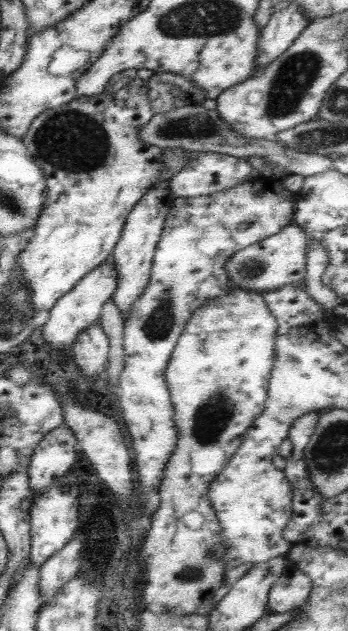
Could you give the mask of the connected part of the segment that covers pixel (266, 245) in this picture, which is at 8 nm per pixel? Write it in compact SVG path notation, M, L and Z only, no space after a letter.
M292 223L284 226L276 235L236 251L232 259L228 259L226 263L230 288L240 287L262 294L303 279L306 275L306 255L310 236L309 232Z

